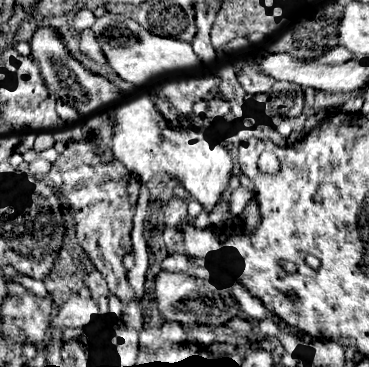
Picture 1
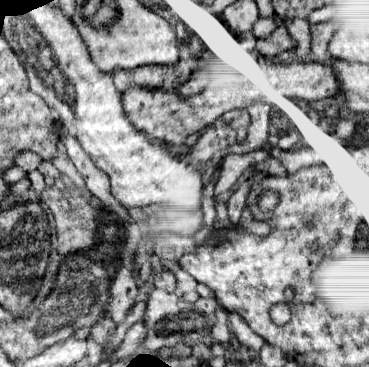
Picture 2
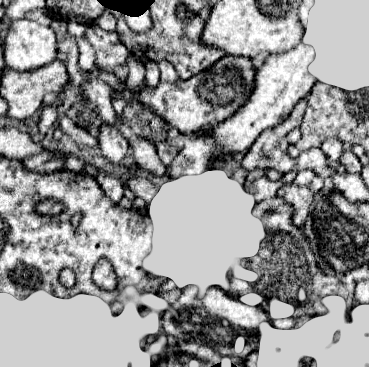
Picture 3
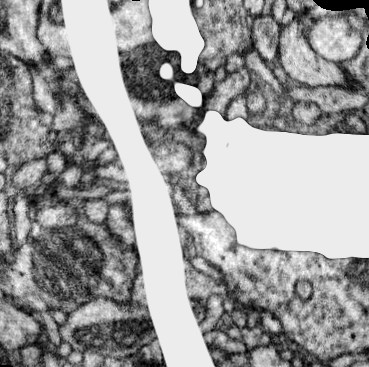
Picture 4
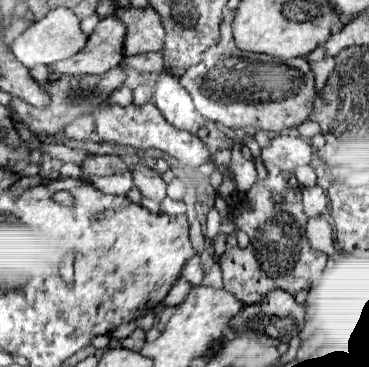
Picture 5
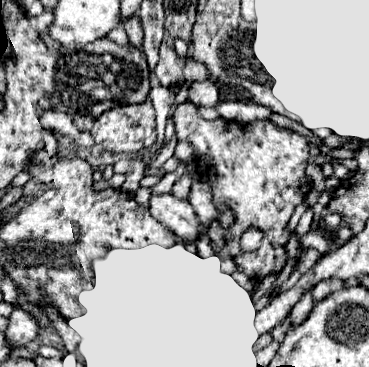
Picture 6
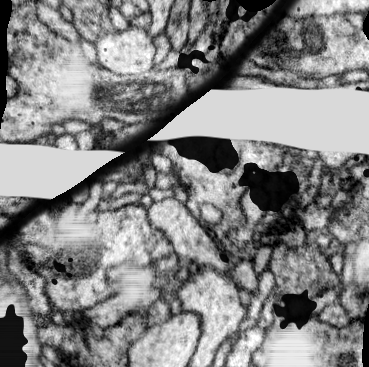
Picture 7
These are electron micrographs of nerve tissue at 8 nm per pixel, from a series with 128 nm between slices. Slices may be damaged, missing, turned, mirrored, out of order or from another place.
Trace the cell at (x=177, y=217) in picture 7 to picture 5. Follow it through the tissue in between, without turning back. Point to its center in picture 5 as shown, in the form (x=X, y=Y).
(x=152, y=185)

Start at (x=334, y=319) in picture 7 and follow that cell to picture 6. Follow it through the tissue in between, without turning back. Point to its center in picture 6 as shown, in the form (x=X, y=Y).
(x=327, y=286)

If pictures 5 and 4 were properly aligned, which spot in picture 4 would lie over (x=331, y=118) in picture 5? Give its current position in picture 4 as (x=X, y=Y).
(x=15, y=119)

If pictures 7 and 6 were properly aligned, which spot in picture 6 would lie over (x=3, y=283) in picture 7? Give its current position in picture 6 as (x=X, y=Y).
(x=24, y=281)

